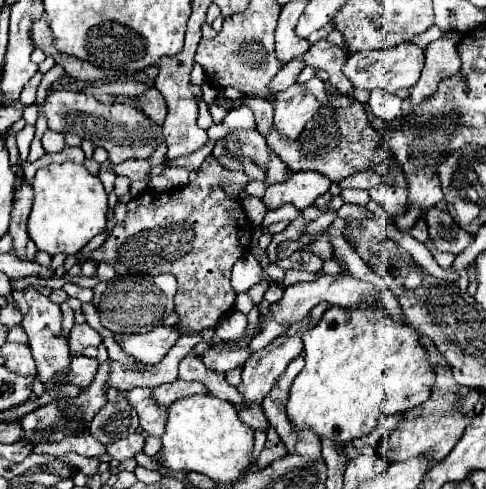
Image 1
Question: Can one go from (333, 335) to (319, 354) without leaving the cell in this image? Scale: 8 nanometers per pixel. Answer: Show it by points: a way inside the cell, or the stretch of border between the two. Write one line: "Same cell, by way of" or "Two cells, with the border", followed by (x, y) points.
Same cell, by way of (316, 353)

